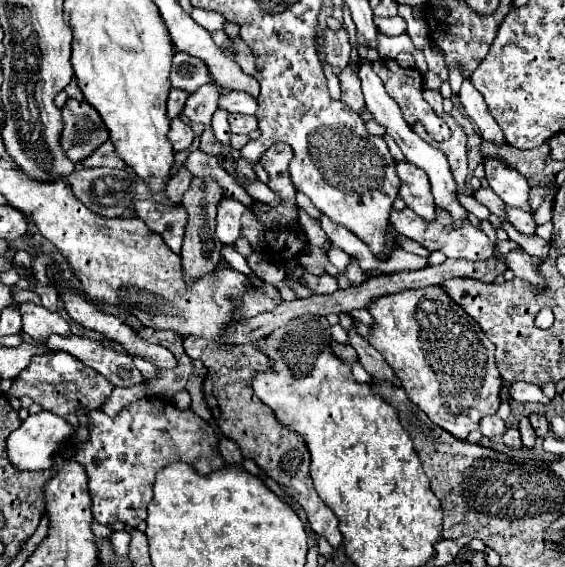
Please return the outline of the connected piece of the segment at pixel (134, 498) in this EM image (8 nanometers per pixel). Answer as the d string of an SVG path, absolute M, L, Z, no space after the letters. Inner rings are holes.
M142 398L138 402L128 404L116 418L106 416L102 410L94 410L88 414L88 440L80 442L74 454L74 460L84 466L88 474L88 488L92 496L92 514L100 524L110 524L122 520L126 526L136 528L142 520L146 520L146 506L152 500L152 484L158 470L170 466L172 462L186 462L198 474L210 474L224 466L224 458L218 450L218 438L208 422L196 416L192 410L178 410L172 402L162 398Z

